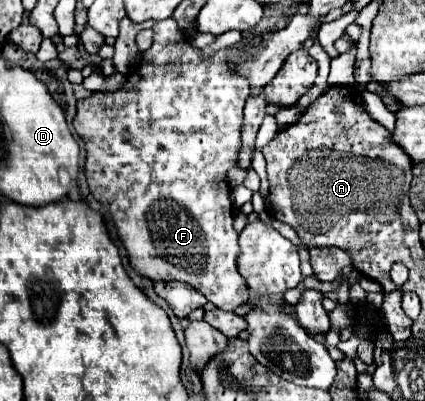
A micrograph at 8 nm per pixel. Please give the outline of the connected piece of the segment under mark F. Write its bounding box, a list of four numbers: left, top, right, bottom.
[73,17,249,311]

